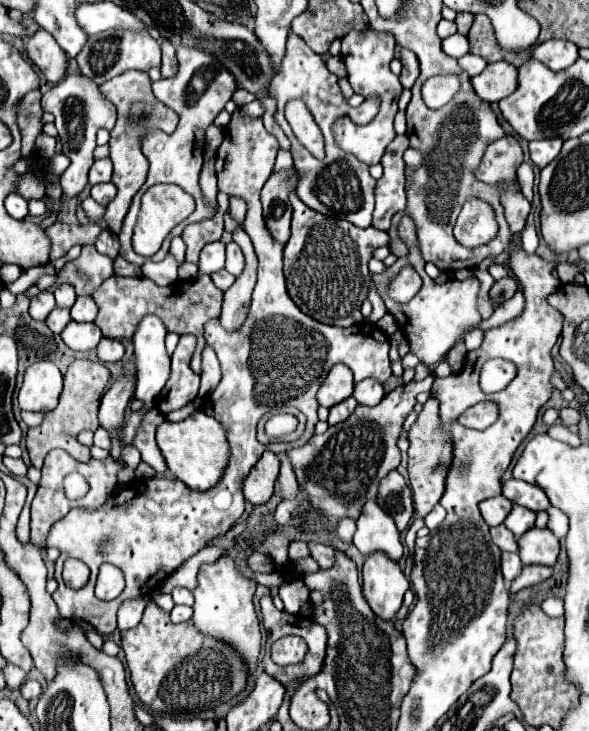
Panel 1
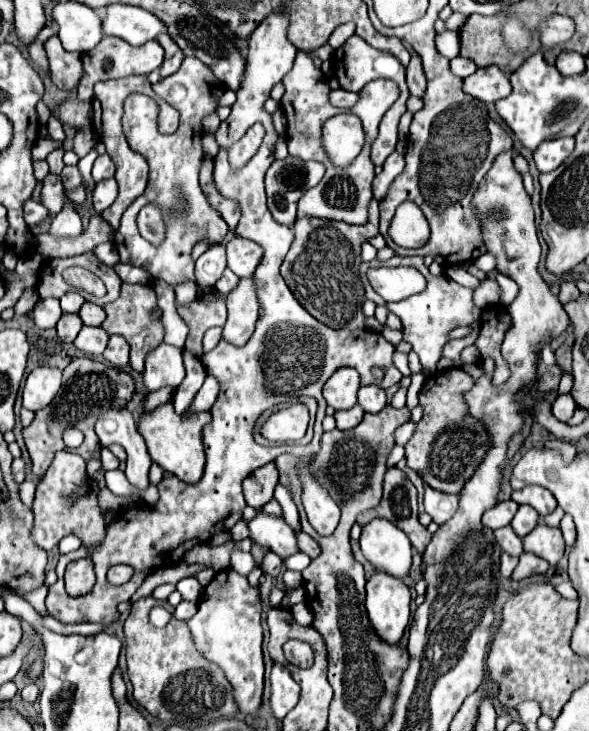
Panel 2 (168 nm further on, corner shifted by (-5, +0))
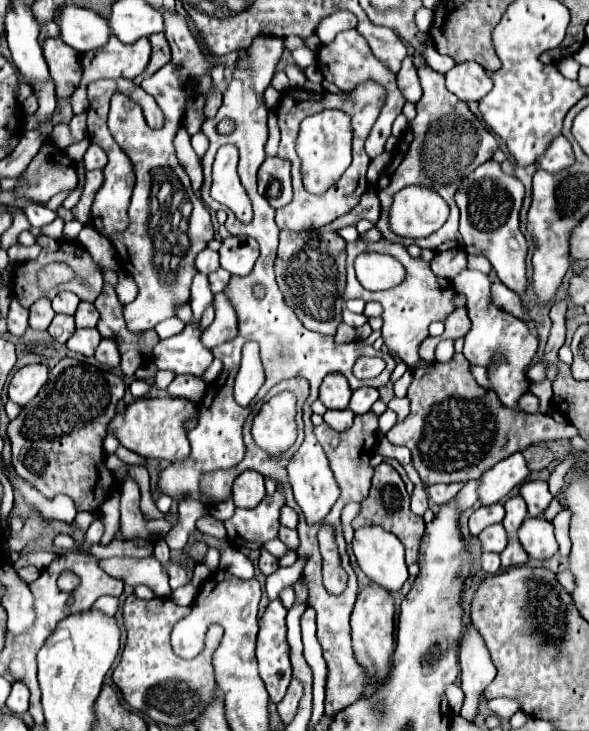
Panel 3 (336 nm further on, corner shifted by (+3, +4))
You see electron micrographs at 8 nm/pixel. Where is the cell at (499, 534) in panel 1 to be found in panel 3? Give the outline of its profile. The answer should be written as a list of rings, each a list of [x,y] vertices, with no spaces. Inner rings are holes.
[[[496,523],[496,525],[490,525],[486,527],[480,535],[478,535],[480,543],[482,543],[482,549],[484,551],[492,551],[492,553],[500,553],[504,551],[506,543],[508,543],[508,537],[506,537],[506,529],[502,523]]]

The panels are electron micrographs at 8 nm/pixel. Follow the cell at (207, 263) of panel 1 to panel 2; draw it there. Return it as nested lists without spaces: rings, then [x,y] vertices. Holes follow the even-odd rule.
[[[222,243],[212,245],[196,261],[196,283],[198,287],[214,287],[226,269],[226,247]]]

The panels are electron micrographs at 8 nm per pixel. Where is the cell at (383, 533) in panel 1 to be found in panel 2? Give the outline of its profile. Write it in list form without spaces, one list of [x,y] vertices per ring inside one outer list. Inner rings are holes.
[[[372,519],[362,527],[360,547],[364,557],[378,569],[394,577],[404,577],[412,565],[410,539],[388,523],[388,519]]]

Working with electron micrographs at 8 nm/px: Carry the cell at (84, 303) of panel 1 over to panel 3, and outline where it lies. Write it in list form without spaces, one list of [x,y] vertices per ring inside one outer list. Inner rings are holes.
[[[80,303],[74,319],[76,319],[76,327],[96,327],[98,311],[96,311],[94,303]]]

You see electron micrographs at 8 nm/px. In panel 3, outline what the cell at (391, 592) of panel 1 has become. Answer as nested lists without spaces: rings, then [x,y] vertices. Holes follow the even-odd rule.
[[[374,583],[364,587],[356,599],[354,611],[352,611],[352,649],[354,659],[360,667],[368,673],[372,683],[386,681],[390,673],[390,661],[394,653],[394,599],[384,591],[382,587],[376,587]]]

